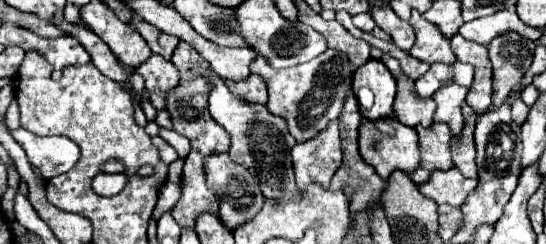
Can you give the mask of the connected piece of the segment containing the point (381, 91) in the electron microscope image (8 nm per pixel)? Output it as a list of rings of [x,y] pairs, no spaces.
[[[369,60],[353,74],[353,92],[357,94],[363,86],[375,94],[375,104],[371,110],[361,110],[361,116],[371,122],[375,122],[377,118],[393,118],[397,86],[391,72],[385,70],[385,66],[379,60]]]

